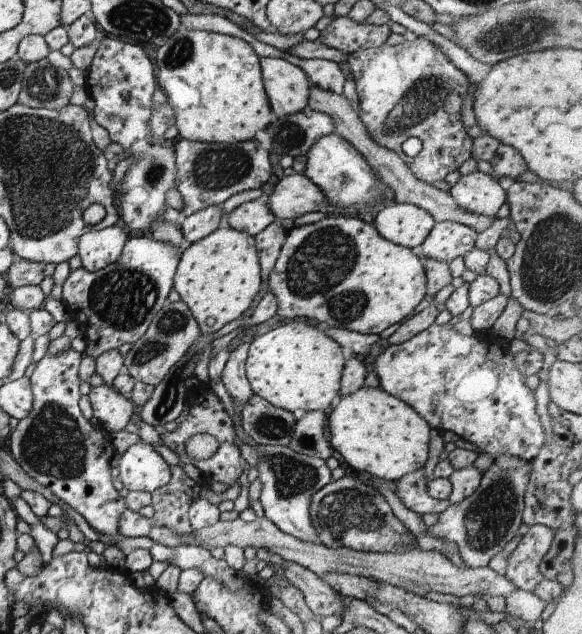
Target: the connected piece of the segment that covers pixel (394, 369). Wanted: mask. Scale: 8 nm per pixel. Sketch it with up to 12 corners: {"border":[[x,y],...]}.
{"border":[[494,332],[389,344],[380,386],[479,454],[530,462],[534,392]]}

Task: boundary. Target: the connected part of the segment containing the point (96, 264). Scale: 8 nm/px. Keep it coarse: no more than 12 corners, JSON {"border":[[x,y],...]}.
{"border":[[116,225],[78,240],[82,267],[96,272],[116,262],[130,234]]}

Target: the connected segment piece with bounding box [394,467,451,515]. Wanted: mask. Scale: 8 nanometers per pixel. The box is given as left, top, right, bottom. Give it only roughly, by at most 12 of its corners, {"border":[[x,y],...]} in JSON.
{"border":[[423,467],[394,481],[409,510],[440,514],[451,504],[428,494]]}

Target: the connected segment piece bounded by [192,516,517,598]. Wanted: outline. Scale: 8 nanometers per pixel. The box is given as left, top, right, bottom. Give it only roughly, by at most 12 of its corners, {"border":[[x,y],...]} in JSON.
{"border":[[268,518],[193,530],[194,545],[266,548],[320,577],[340,572],[426,592],[508,596],[490,567],[456,568],[420,548],[330,550]]}

